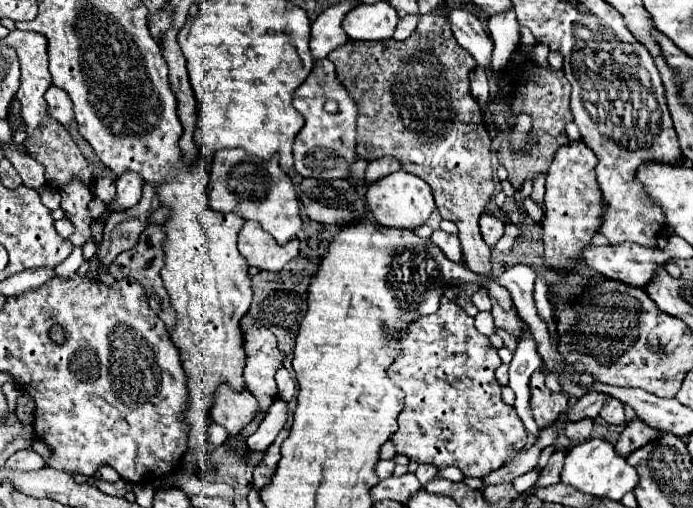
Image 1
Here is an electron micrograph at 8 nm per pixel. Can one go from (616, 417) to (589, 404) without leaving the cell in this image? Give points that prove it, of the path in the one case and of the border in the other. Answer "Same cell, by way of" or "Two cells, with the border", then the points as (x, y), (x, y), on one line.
Two cells, with the border (599, 416), (600, 411), (604, 406), (604, 403), (609, 398)

